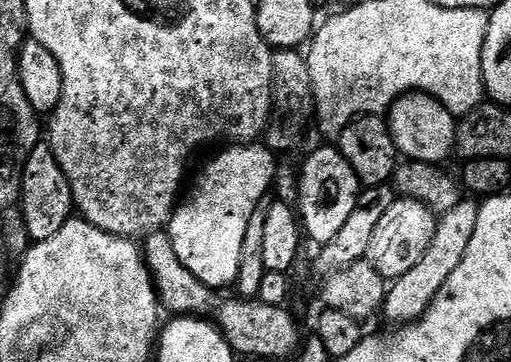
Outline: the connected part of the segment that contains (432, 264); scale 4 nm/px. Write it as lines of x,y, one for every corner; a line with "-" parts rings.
464,198
454,210
443,213
436,225
436,233
418,266
397,280
391,281
384,298
382,316
385,316
392,326
407,326
416,322
424,315
428,307
434,302
438,290
446,286
446,278
454,274
458,262
462,262
462,254
466,254
466,246
470,246
470,238
474,238
474,226
478,226
480,204
475,199

